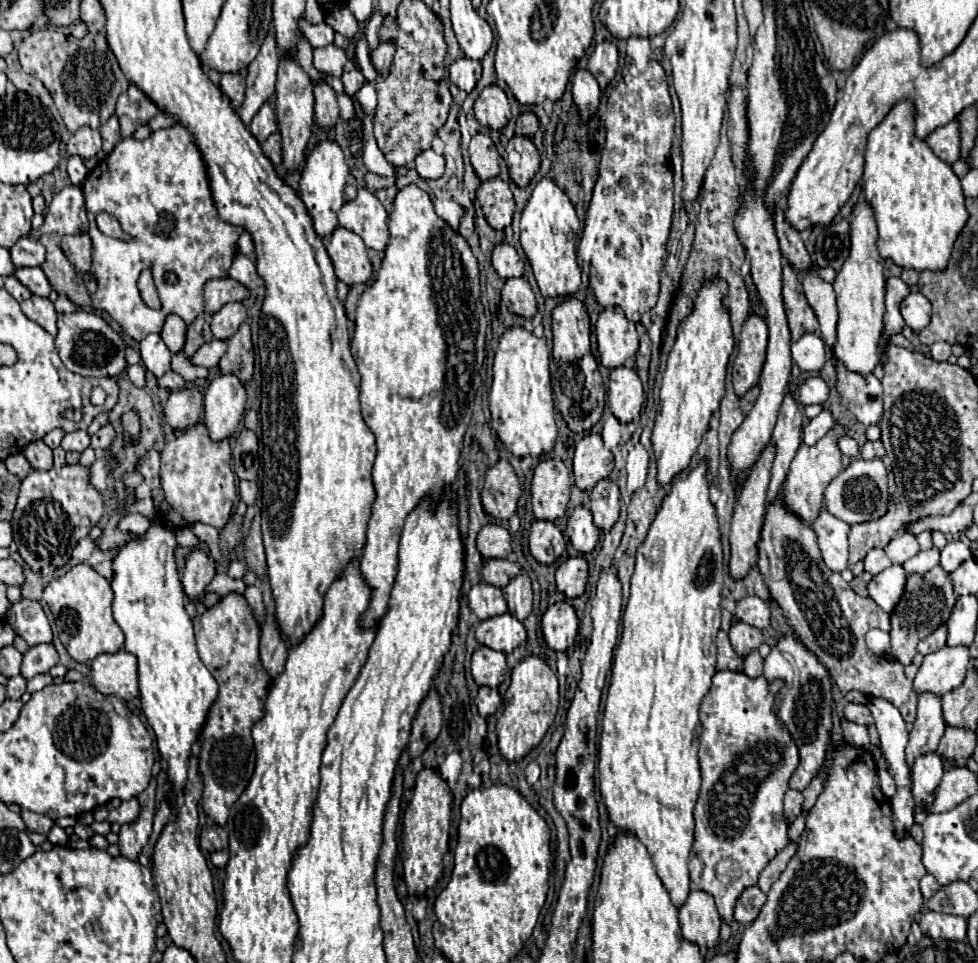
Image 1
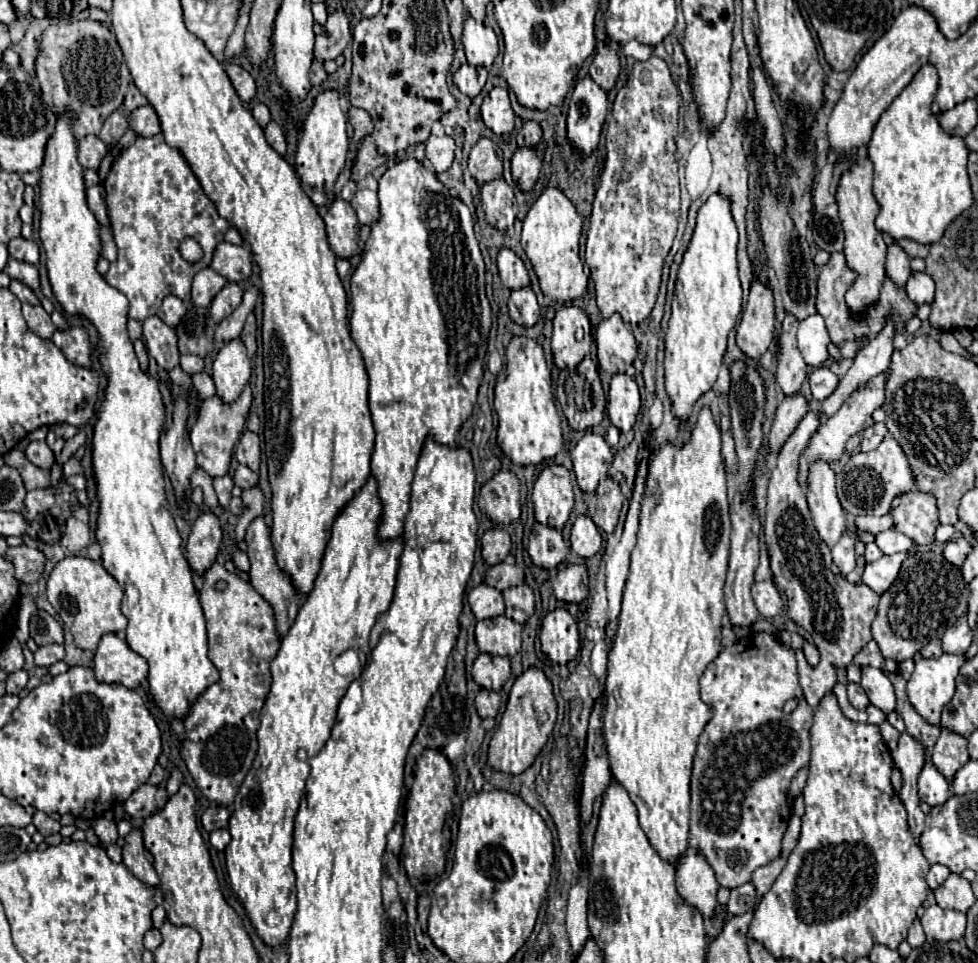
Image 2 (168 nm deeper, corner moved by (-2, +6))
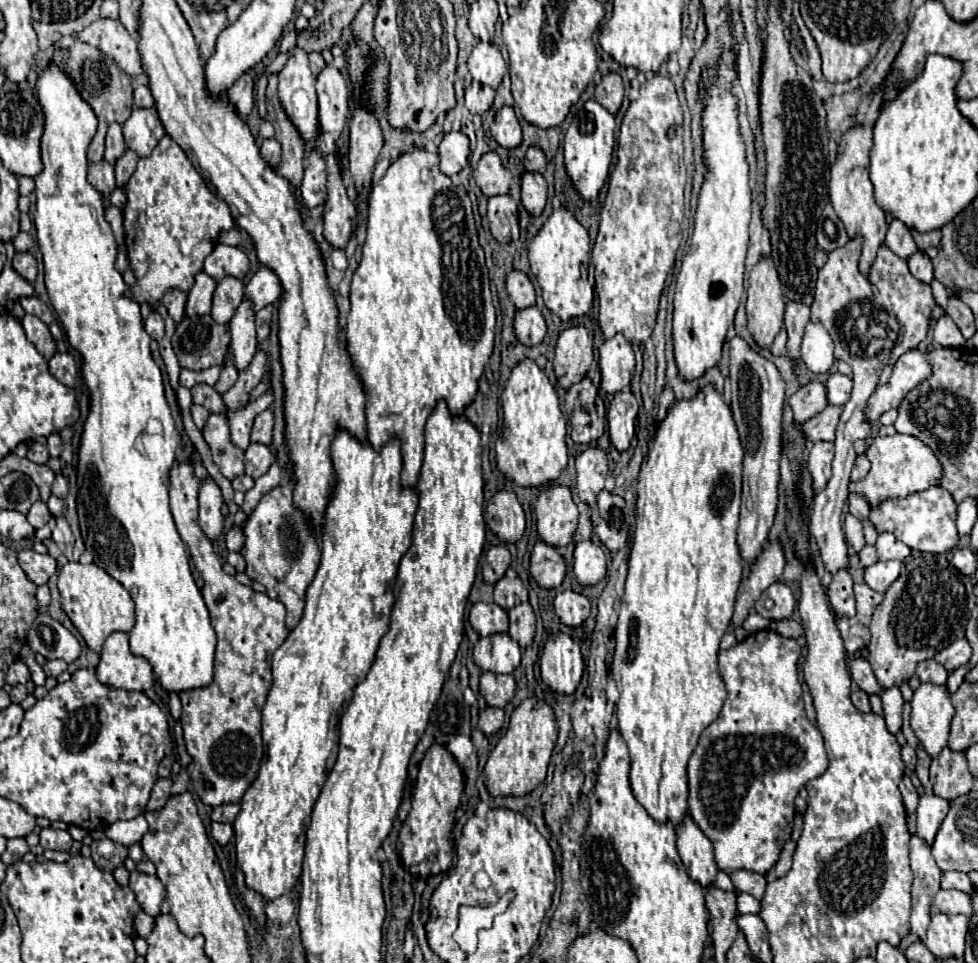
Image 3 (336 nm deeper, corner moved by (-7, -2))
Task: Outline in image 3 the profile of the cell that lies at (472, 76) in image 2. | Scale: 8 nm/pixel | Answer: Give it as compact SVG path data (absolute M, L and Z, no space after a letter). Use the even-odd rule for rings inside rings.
M472 82L466 88L466 106L470 112L484 114L492 106L492 98L494 98L494 88L484 86L480 82Z

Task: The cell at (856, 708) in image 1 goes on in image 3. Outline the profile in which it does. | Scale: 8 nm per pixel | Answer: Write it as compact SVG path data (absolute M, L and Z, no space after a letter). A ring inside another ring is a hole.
M856 690L852 692L852 702L854 706L860 710L860 712L870 712L870 700L868 700L868 694L864 690Z

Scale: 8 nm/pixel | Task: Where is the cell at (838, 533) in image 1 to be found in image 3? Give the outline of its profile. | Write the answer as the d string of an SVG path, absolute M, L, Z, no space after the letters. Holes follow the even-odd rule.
M816 442L808 454L806 468L812 478L812 492L818 494L826 488L832 476L832 458L834 458L834 444L832 442Z

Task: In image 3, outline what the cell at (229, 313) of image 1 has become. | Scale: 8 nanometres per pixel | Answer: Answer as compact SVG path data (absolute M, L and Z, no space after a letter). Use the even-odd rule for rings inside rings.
M224 278L218 282L212 300L212 318L218 324L228 324L244 300L244 284L236 278Z

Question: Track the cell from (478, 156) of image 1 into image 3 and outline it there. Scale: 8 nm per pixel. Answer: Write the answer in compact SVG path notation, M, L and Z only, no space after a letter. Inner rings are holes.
M488 152L480 158L480 162L474 170L474 180L476 180L478 188L482 190L482 194L486 198L490 198L490 196L498 196L498 194L508 192L512 174L508 168L502 166L500 156L496 152Z

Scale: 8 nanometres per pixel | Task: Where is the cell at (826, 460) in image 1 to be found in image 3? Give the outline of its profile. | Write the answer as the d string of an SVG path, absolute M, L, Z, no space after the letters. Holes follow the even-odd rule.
M908 350L906 354L902 354L894 364L890 380L886 384L878 384L878 388L868 398L864 408L866 422L876 422L884 412L898 408L902 398L928 376L930 364L926 362L924 352Z

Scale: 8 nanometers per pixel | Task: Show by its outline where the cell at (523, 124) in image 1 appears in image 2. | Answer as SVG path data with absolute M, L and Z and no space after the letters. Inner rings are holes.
M525 122L517 136L517 144L521 148L535 148L539 140L541 140L541 126L537 122Z

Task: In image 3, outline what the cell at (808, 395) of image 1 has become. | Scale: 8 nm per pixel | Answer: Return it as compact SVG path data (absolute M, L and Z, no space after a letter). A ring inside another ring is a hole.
M834 372L828 376L826 380L826 396L828 396L828 404L846 404L848 398L850 398L850 392L852 392L852 378L840 374L840 372Z

